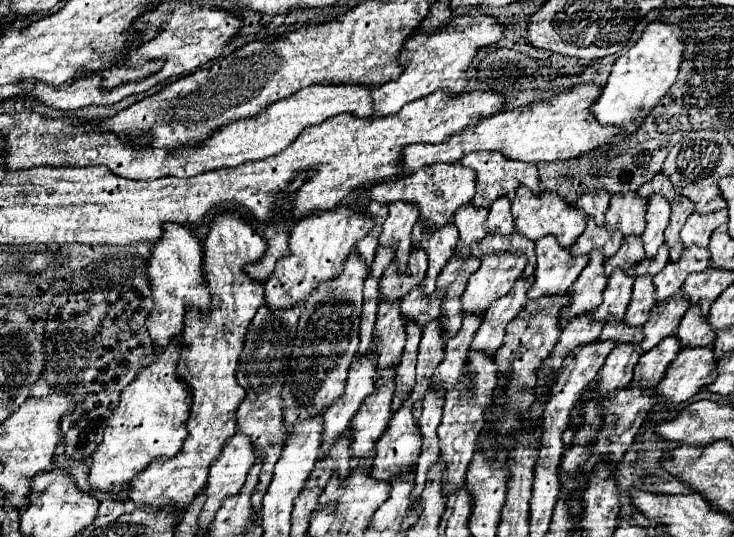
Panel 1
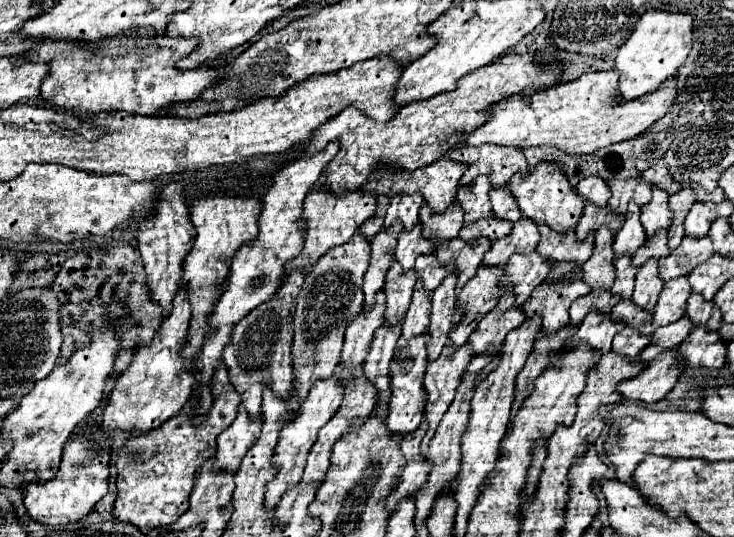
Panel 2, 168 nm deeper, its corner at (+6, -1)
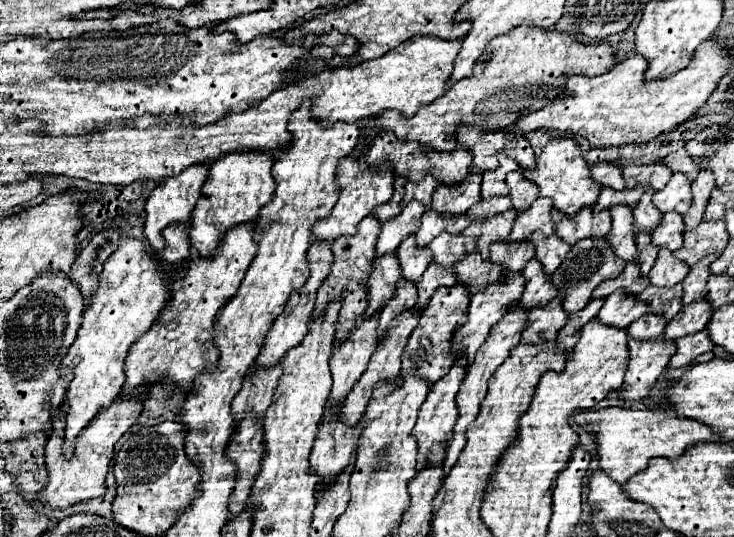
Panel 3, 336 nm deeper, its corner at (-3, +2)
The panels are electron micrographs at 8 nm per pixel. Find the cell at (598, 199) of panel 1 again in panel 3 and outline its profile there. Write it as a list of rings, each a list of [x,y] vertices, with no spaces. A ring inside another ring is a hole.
[[[602,162],[602,164],[592,166],[592,180],[602,184],[602,186],[614,188],[614,190],[624,190],[626,188],[620,168],[610,164],[610,162]]]

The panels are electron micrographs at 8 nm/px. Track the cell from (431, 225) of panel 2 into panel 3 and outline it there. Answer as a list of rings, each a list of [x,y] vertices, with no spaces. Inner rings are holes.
[[[470,174],[456,188],[438,186],[432,196],[432,210],[448,218],[458,218],[466,214],[466,210],[480,200],[480,182],[482,182],[480,174]]]

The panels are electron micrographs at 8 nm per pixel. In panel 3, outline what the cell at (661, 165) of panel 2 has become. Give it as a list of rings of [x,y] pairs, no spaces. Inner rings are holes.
[[[684,148],[678,150],[678,152],[668,154],[666,158],[662,158],[662,162],[664,162],[672,172],[682,172],[682,174],[686,174],[690,182],[692,182],[692,180],[696,178],[696,174],[698,174],[698,168],[694,166],[694,162],[690,160],[690,156],[688,156],[688,152],[686,152]]]

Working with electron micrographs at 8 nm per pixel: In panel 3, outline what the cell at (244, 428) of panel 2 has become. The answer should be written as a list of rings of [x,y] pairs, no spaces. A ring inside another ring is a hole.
[[[278,364],[274,368],[256,370],[254,376],[244,378],[240,392],[232,400],[232,414],[234,414],[236,422],[246,418],[248,412],[252,412],[260,418],[266,414],[266,410],[274,398],[274,390],[276,390],[276,382],[280,378],[280,370],[282,368]]]

